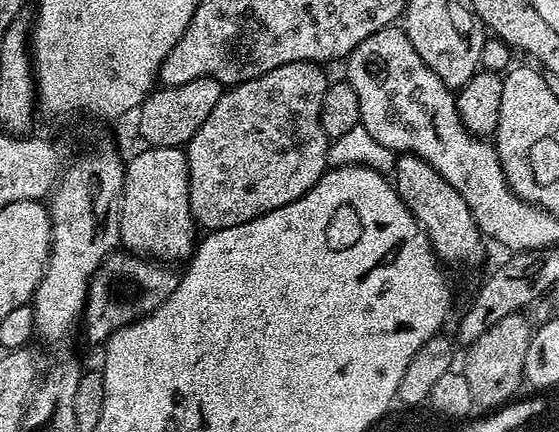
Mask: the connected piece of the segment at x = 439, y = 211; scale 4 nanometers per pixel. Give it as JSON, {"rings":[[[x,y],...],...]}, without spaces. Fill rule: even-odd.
{"rings":[[[402,153],[396,158],[394,170],[396,194],[406,203],[406,207],[414,215],[414,219],[424,229],[430,239],[432,249],[441,262],[461,261],[464,265],[476,265],[484,257],[485,238],[474,223],[474,215],[470,215],[470,207],[466,207],[466,199],[430,167],[418,155]]]}

